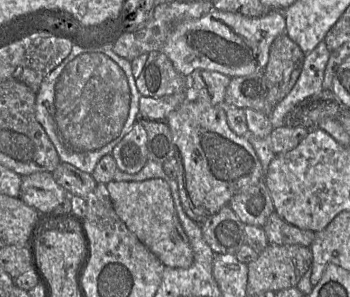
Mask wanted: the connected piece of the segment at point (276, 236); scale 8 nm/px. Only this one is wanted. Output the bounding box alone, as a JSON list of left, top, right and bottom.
[262,212,315,247]

